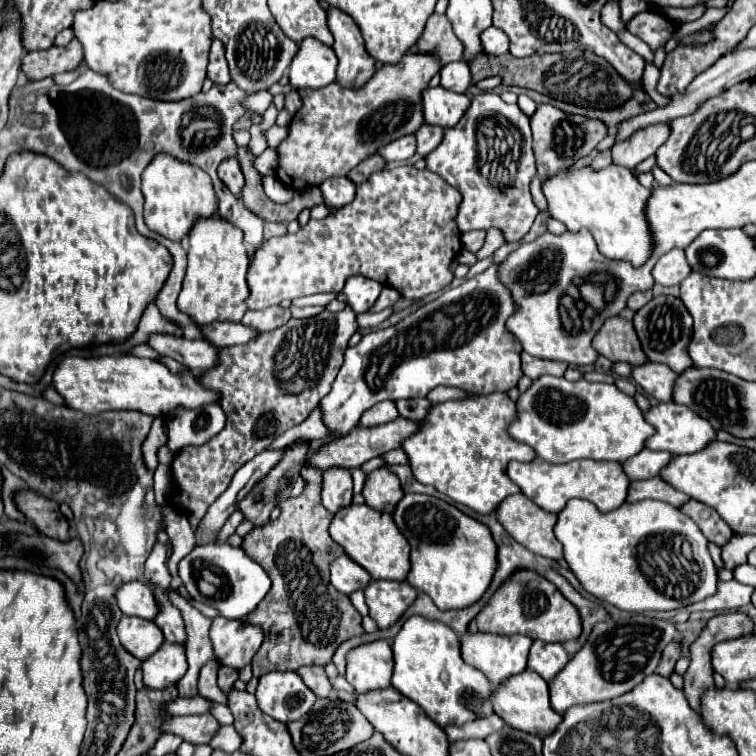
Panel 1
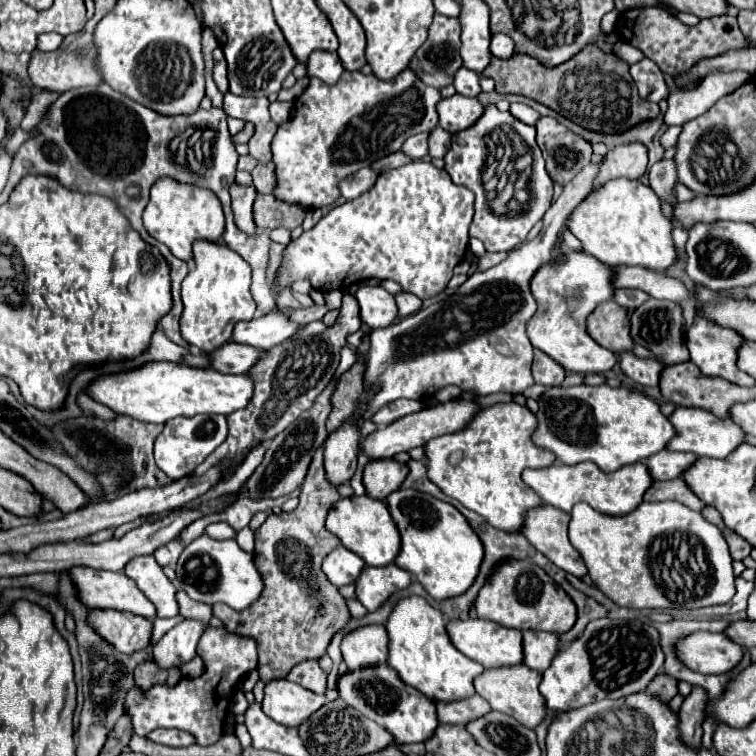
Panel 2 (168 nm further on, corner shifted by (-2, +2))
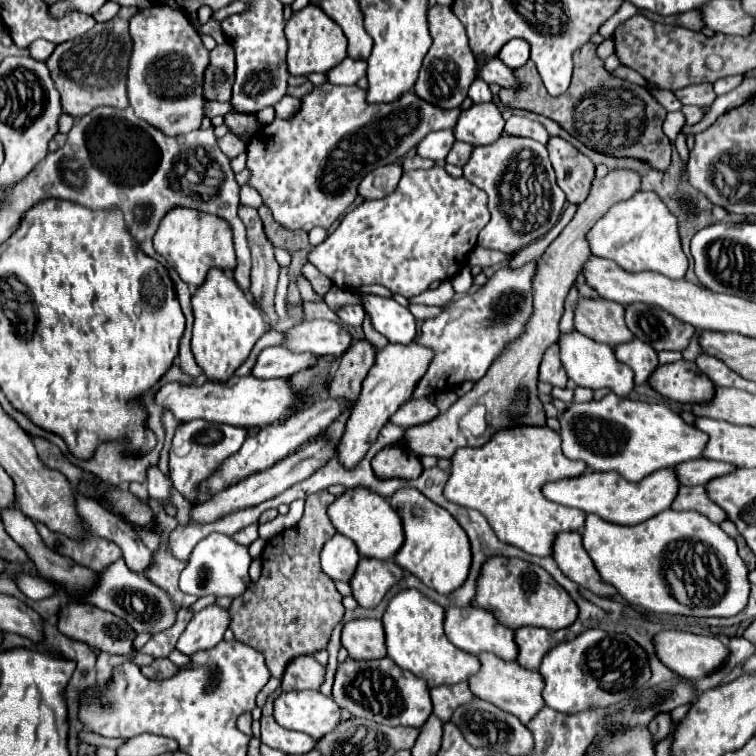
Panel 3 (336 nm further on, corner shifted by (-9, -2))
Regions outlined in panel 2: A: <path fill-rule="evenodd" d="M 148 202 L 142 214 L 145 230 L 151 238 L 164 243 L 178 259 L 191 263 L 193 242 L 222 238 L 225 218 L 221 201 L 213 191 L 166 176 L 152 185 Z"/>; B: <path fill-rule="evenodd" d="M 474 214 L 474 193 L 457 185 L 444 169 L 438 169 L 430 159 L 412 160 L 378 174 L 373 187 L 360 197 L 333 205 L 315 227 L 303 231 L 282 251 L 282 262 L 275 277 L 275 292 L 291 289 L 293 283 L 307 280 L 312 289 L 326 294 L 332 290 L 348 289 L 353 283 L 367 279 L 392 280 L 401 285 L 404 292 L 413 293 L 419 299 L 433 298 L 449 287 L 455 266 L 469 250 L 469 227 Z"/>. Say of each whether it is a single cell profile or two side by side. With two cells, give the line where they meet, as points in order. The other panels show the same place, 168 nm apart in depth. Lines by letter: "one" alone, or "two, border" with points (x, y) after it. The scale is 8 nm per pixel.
A: one
B: one

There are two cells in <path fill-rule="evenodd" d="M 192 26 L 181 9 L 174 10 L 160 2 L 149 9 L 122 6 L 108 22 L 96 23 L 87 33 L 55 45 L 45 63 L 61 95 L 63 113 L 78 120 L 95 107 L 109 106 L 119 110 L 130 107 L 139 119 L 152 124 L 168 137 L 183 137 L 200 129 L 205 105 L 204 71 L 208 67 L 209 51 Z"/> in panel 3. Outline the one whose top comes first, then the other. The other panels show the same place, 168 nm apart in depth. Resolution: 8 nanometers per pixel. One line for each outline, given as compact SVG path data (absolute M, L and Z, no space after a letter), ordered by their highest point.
M160 2L149 9L141 9L129 20L129 34L133 42L127 76L129 107L139 119L152 124L152 127L163 131L168 137L183 137L188 132L200 129L203 119L203 82L209 51L202 44L200 34L192 26L181 9L174 10Z
M122 6L108 22L96 23L87 33L55 45L45 63L61 95L63 113L78 120L95 107L109 106L119 110L129 107L127 76L133 49L129 20L140 10L134 6Z

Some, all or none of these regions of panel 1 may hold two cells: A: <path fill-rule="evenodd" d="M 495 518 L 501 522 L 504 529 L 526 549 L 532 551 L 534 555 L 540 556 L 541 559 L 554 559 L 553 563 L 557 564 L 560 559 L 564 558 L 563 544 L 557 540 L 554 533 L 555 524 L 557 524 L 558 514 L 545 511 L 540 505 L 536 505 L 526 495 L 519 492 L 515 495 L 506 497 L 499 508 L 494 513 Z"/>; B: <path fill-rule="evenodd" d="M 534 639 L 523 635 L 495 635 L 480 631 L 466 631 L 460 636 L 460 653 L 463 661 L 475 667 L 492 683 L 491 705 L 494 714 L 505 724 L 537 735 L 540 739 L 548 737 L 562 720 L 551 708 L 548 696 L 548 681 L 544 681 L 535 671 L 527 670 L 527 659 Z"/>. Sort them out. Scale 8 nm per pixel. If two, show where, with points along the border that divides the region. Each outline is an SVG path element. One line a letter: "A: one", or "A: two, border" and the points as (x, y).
A: one
B: two, border (526, 670), (509, 676), (499, 684), (492, 686)

